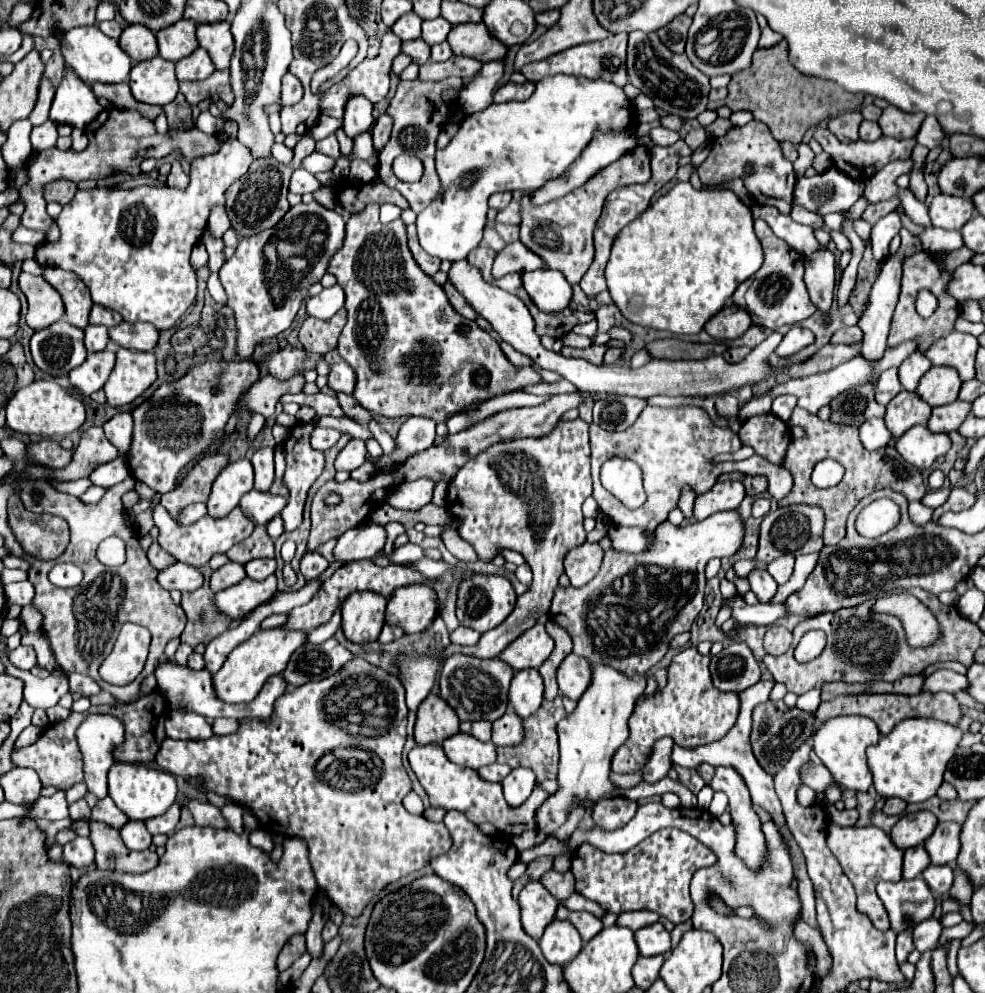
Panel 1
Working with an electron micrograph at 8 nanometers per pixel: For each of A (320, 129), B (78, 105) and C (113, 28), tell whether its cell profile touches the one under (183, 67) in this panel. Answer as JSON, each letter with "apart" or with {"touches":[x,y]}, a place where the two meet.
{"A":"apart","B":"apart","C":"apart"}

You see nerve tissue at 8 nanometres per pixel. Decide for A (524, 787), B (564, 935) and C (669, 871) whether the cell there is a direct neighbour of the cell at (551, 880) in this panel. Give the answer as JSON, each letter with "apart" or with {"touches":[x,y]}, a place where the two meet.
{"A":"apart","B":"apart","C":{"touches":[574,880]}}

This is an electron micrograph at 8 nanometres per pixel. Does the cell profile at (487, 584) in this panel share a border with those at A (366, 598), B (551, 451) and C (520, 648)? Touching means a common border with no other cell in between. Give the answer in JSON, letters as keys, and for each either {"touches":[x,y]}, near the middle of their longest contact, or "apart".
{"A":"apart","B":{"touches":[504,619]},"C":"apart"}

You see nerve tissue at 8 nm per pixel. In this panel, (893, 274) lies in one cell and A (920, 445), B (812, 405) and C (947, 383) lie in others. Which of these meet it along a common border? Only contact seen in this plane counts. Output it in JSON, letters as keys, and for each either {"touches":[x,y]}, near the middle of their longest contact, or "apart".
{"A":"apart","B":{"touches":[873,359]},"C":"apart"}

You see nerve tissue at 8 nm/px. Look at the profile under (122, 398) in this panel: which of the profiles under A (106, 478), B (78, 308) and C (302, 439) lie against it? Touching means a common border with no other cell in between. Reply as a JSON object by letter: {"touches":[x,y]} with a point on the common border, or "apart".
{"A":"apart","B":"apart","C":"apart"}

